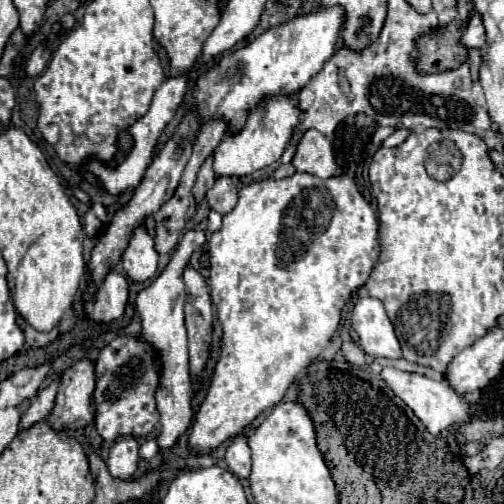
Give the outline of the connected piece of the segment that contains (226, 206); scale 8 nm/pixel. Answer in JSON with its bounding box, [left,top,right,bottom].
[206,176,238,214]

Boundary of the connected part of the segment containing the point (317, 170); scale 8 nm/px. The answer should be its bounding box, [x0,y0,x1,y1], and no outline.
[292,130,342,178]

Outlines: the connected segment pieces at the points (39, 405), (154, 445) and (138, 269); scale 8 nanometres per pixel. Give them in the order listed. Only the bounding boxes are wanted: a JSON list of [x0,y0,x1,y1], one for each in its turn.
[[20,380,60,430],[140,438,160,460],[122,226,158,282]]

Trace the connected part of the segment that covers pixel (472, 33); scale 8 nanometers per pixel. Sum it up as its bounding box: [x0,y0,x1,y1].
[462,14,486,48]

